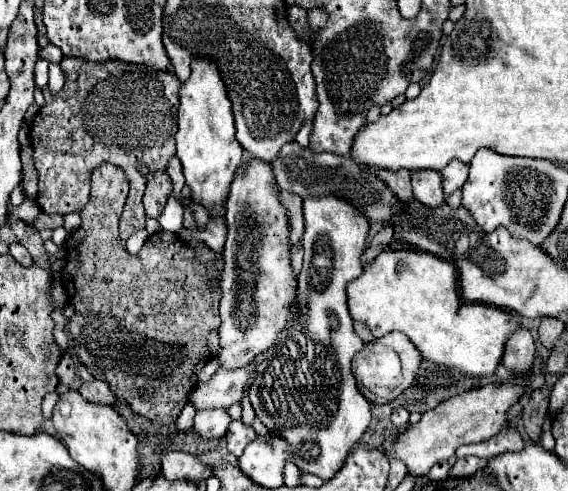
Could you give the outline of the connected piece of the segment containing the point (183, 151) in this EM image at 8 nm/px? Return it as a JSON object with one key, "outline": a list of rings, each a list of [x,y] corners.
{"outline":[[[198,57],[192,63],[192,75],[180,87],[178,107],[178,133],[176,133],[176,155],[182,161],[186,183],[192,189],[192,199],[208,207],[210,215],[224,213],[224,201],[230,191],[236,169],[242,163],[244,149],[234,137],[232,103],[226,95],[224,79],[214,59]]]}

